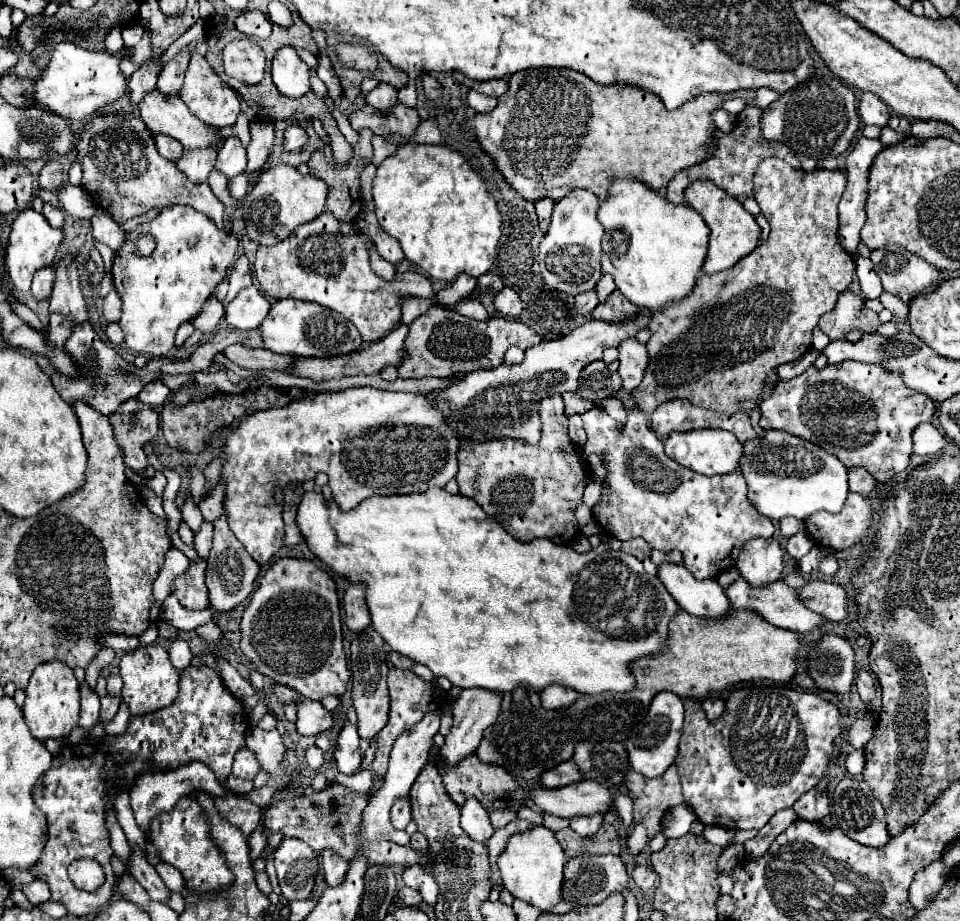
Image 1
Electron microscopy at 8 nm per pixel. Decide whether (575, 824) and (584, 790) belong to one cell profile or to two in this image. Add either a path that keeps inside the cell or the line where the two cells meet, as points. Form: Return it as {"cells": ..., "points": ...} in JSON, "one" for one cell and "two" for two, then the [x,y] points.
{"cells":"two","points":[[570,819],[574,816],[589,816],[595,814],[596,812],[606,814]]}

